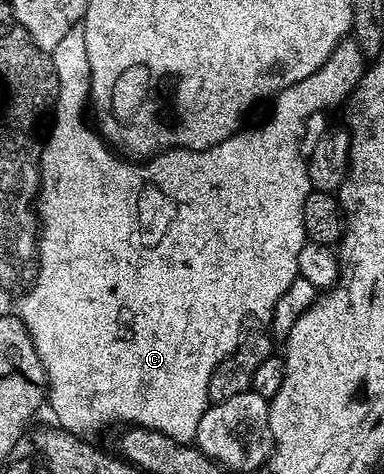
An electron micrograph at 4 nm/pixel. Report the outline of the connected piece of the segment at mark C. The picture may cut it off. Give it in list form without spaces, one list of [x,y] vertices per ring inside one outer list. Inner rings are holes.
[[[350,36],[343,38],[328,60],[324,60],[314,78],[306,78],[302,86],[294,86],[294,90],[286,90],[286,94],[282,94],[282,102],[278,102],[278,110],[274,110],[274,122],[270,122],[270,126],[258,130],[251,125],[242,133],[242,138],[234,138],[234,142],[226,142],[226,146],[218,146],[218,150],[212,150],[210,154],[177,154],[168,150],[159,158],[131,160],[104,150],[98,142],[94,142],[94,146],[50,146],[46,151],[44,192],[37,198],[38,217],[42,220],[42,237],[36,242],[38,278],[21,295],[16,310],[28,328],[32,344],[36,344],[36,352],[46,369],[48,406],[54,409],[53,421],[61,429],[79,436],[90,436],[93,430],[126,422],[124,424],[131,427],[167,434],[178,442],[190,444],[195,441],[201,417],[208,407],[212,372],[237,350],[243,326],[242,314],[254,314],[254,282],[258,282],[258,319],[266,324],[270,322],[278,301],[300,278],[300,252],[308,241],[305,208],[310,201],[312,187],[304,148],[302,152],[304,136],[298,131],[298,126],[302,126],[302,118],[306,118],[314,106],[322,106],[329,111],[342,101],[345,103],[358,85],[358,69],[367,66],[367,59],[358,42]],[[238,258],[242,258],[242,274],[234,270],[234,266],[238,266]]]

